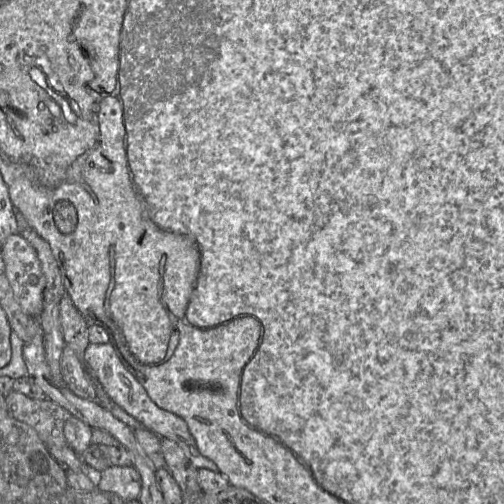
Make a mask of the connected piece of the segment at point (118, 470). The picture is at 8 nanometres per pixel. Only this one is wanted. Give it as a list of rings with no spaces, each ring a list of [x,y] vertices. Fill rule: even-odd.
[[[131,465],[126,467],[113,466],[105,469],[100,473],[93,473],[97,475],[97,479],[94,478],[94,483],[97,490],[102,492],[111,492],[118,495],[125,502],[137,500],[141,492],[141,477],[138,471]]]

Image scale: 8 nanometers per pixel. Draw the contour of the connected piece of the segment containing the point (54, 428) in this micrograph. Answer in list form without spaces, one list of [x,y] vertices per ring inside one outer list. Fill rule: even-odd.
[[[17,391],[6,397],[6,403],[10,415],[31,426],[48,450],[49,447],[68,446],[64,424],[71,415],[62,406],[49,399],[33,399]]]

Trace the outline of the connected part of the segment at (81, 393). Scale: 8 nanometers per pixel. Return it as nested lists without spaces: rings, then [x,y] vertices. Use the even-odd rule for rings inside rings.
[[[67,345],[63,349],[60,366],[65,384],[75,395],[86,400],[96,400],[96,391],[84,363]]]

